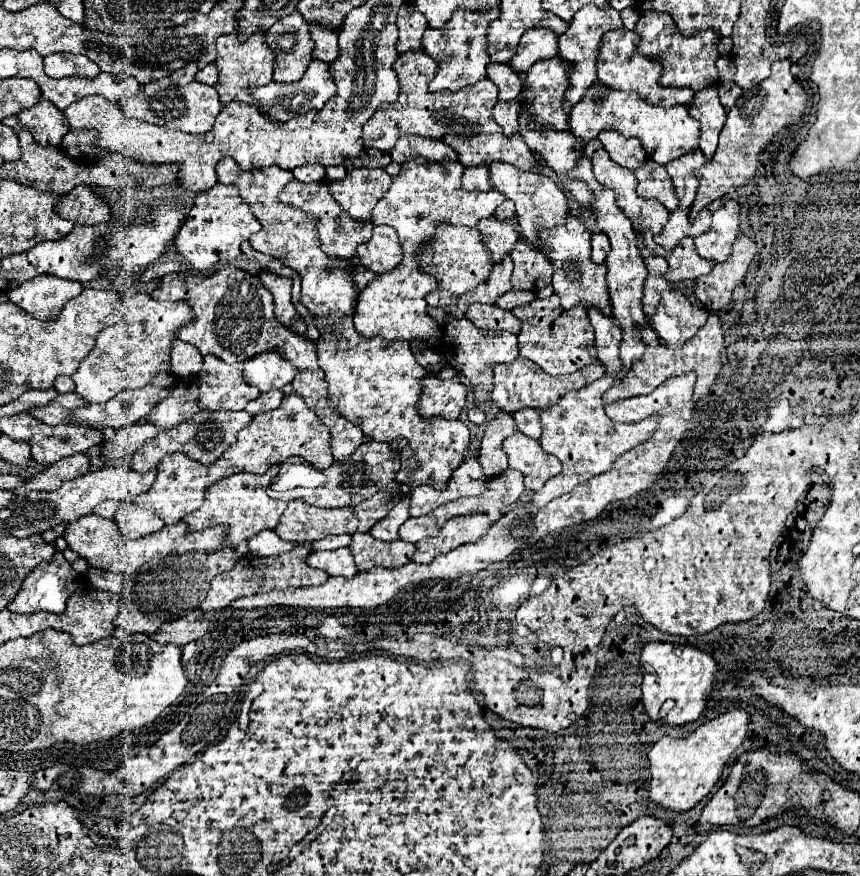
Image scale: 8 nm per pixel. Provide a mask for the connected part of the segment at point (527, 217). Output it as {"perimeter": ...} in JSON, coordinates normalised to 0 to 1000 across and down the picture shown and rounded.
{"perimeter":[[[571,186],[569,195],[571,195],[571,216],[580,218],[590,227],[599,229],[603,259],[615,277],[624,280],[627,259],[645,259],[645,257],[659,252],[659,243],[662,243],[659,225],[638,202],[631,202],[631,200],[624,200],[617,195],[606,195],[592,186]]]}

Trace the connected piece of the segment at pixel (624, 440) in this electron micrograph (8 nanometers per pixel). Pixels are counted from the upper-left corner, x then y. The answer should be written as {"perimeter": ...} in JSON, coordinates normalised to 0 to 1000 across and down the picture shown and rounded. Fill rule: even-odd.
{"perimeter":[[[701,428],[692,437],[680,439],[678,444],[662,446],[648,462],[641,462],[629,469],[629,490],[631,497],[627,506],[631,508],[631,515],[638,519],[645,519],[655,529],[655,538],[638,547],[617,570],[622,579],[631,579],[638,572],[666,561],[671,554],[683,551],[687,545],[706,538],[710,529],[724,519],[727,515],[741,510],[757,497],[757,492],[764,489],[764,476],[752,476],[740,484],[713,483],[703,474],[703,460],[701,449],[715,437],[715,428]]]}

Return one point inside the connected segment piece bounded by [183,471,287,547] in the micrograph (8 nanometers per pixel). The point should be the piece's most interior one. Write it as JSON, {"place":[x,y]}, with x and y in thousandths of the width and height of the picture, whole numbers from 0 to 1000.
{"place":[279,573]}

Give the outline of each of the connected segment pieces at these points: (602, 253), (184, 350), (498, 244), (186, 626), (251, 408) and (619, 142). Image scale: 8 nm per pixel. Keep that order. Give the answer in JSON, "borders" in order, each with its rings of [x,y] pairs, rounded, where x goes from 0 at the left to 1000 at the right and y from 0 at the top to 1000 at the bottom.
{"borders":[[[[692,266],[692,268],[687,268],[687,280],[690,280],[687,296],[690,296],[692,300],[701,300],[703,293],[706,293],[706,289],[710,287],[710,280],[708,280],[706,268],[701,268],[701,266]]],[[[208,387],[199,389],[199,424],[206,430],[227,430],[236,419],[236,405],[220,392]]],[[[559,250],[555,255],[555,261],[559,266],[559,275],[571,287],[573,300],[583,300],[587,291],[597,287],[597,280],[601,277],[601,268],[592,252],[578,252],[578,250]]],[[[213,704],[213,707],[199,709],[199,711],[192,711],[190,716],[185,716],[185,720],[178,725],[178,729],[187,736],[201,734],[201,736],[210,739],[210,736],[234,729],[241,723],[241,718],[243,718],[243,709],[238,704],[227,707],[227,709],[220,709],[217,704]]],[[[324,444],[320,446],[313,446],[313,449],[306,449],[301,451],[297,458],[287,460],[285,469],[292,471],[292,474],[301,474],[301,471],[310,471],[310,469],[317,469],[327,462],[327,455],[329,455],[329,449]]],[[[699,150],[697,161],[717,188],[731,194],[745,191],[753,182],[752,172],[743,163],[743,159],[729,159],[717,150]]]]}

